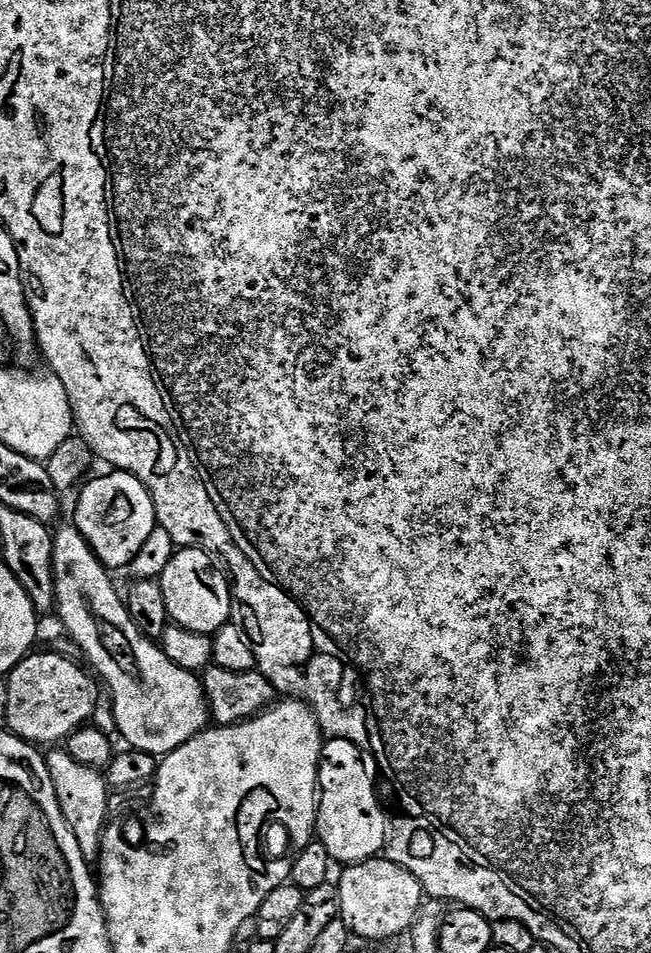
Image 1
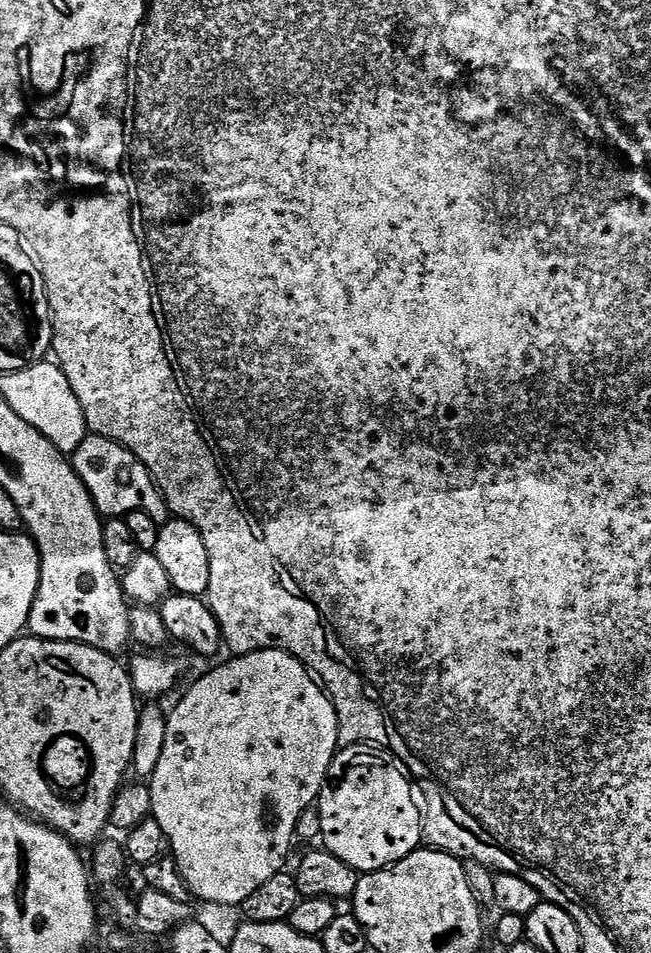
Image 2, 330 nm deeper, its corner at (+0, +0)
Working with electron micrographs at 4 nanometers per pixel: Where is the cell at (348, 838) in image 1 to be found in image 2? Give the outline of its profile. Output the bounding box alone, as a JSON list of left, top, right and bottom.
[316,745,421,874]

